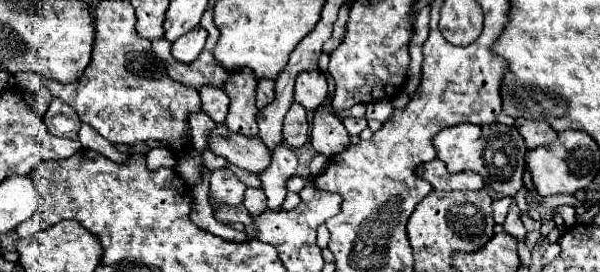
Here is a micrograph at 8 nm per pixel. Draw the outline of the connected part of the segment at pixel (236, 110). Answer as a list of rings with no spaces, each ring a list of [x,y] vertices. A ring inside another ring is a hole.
[[[246,72],[246,76],[230,76],[226,84],[226,94],[230,96],[230,112],[226,116],[226,126],[234,133],[244,136],[258,136],[258,124],[256,124],[256,88],[254,76]]]

